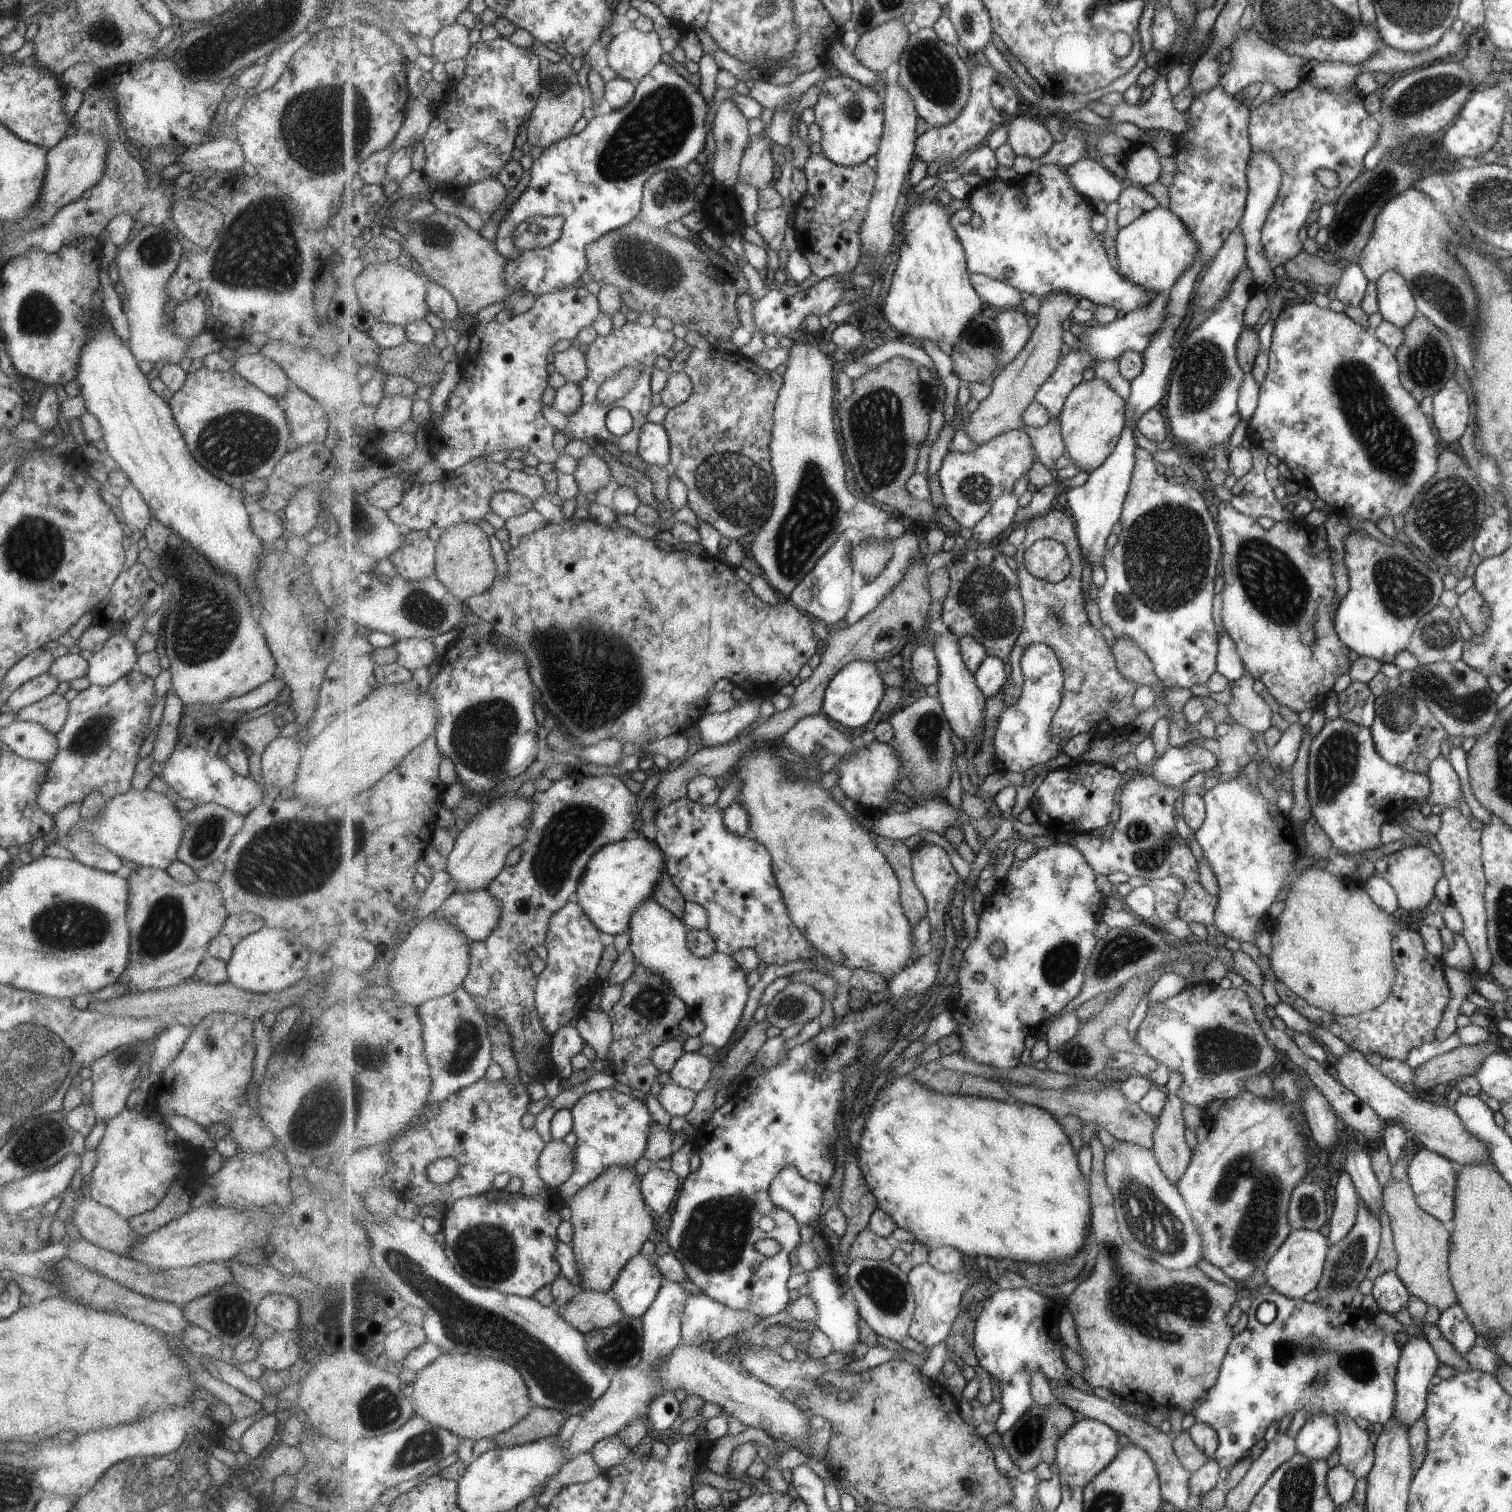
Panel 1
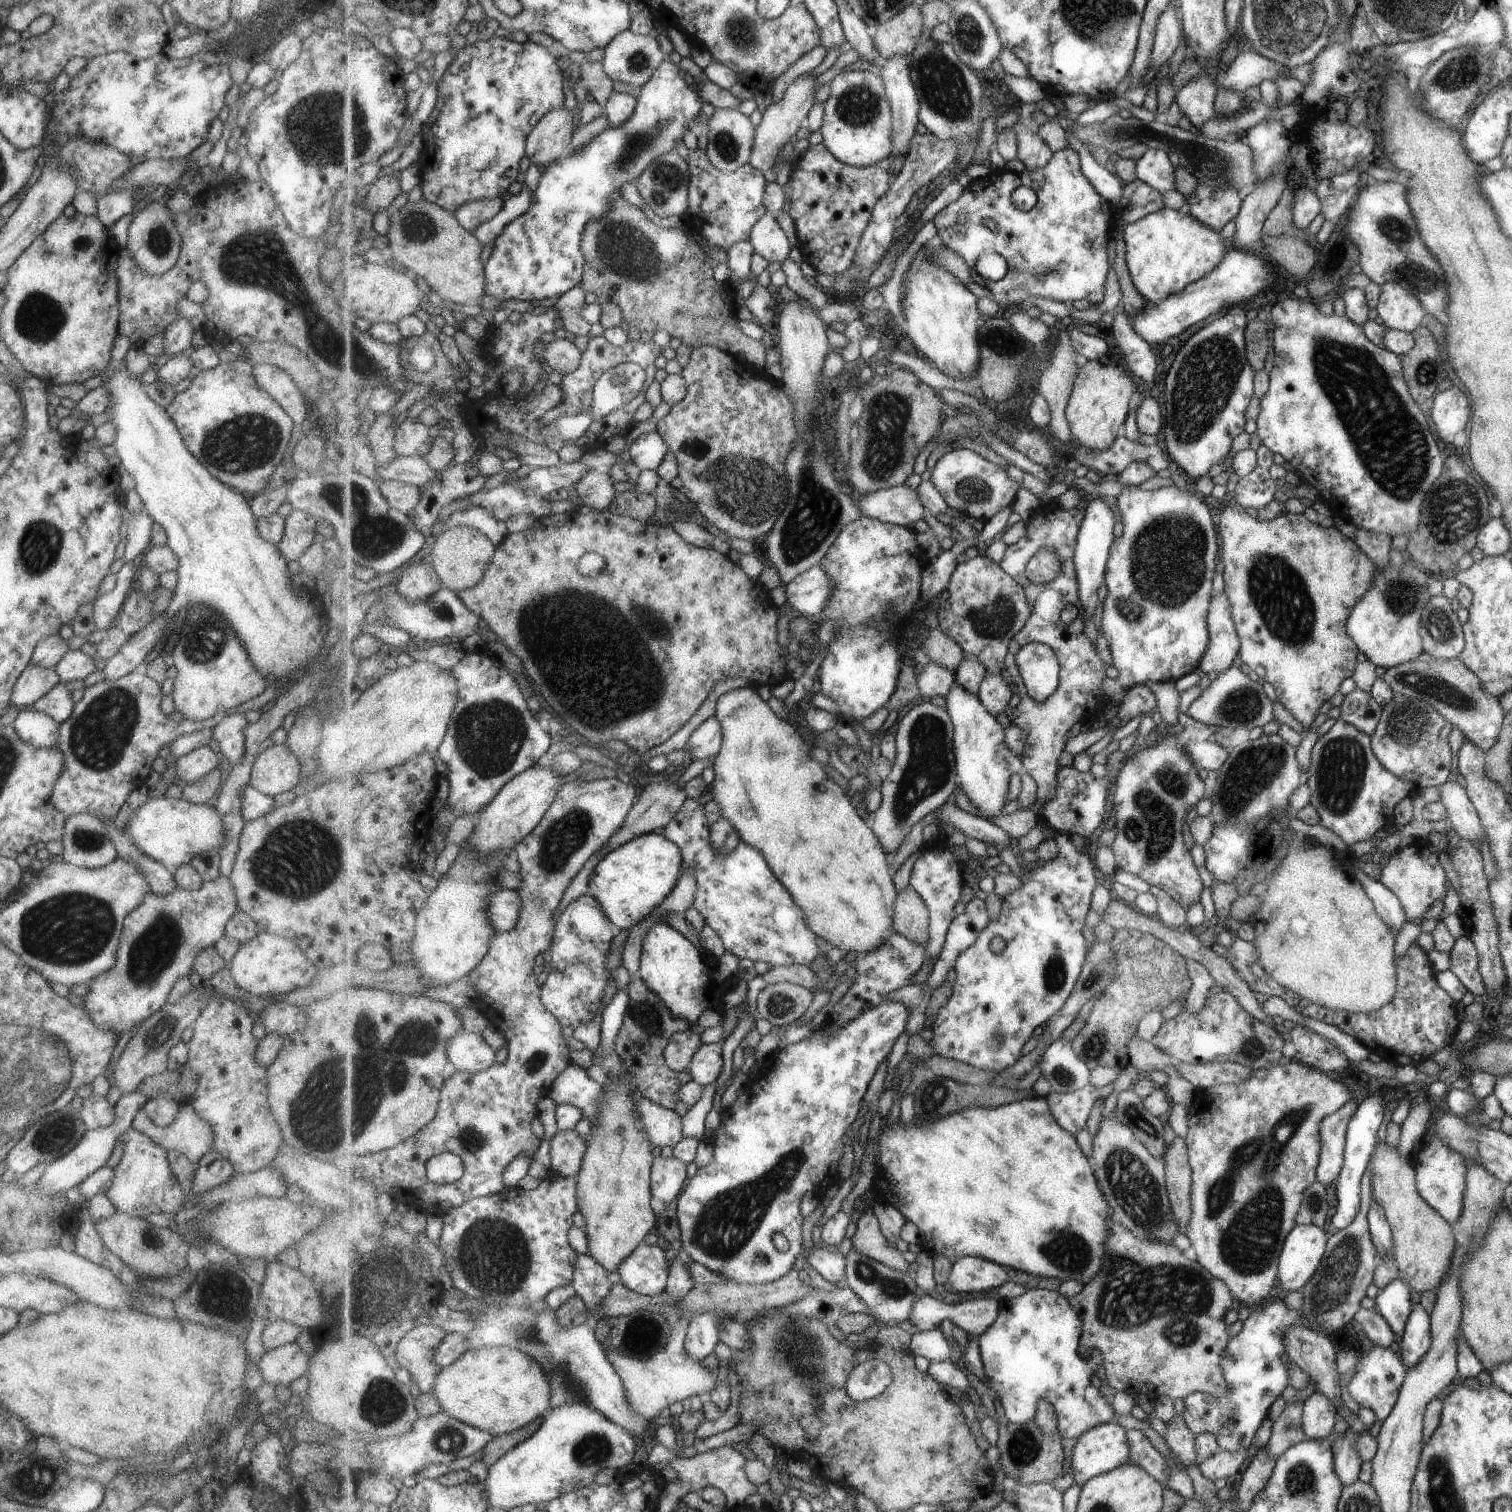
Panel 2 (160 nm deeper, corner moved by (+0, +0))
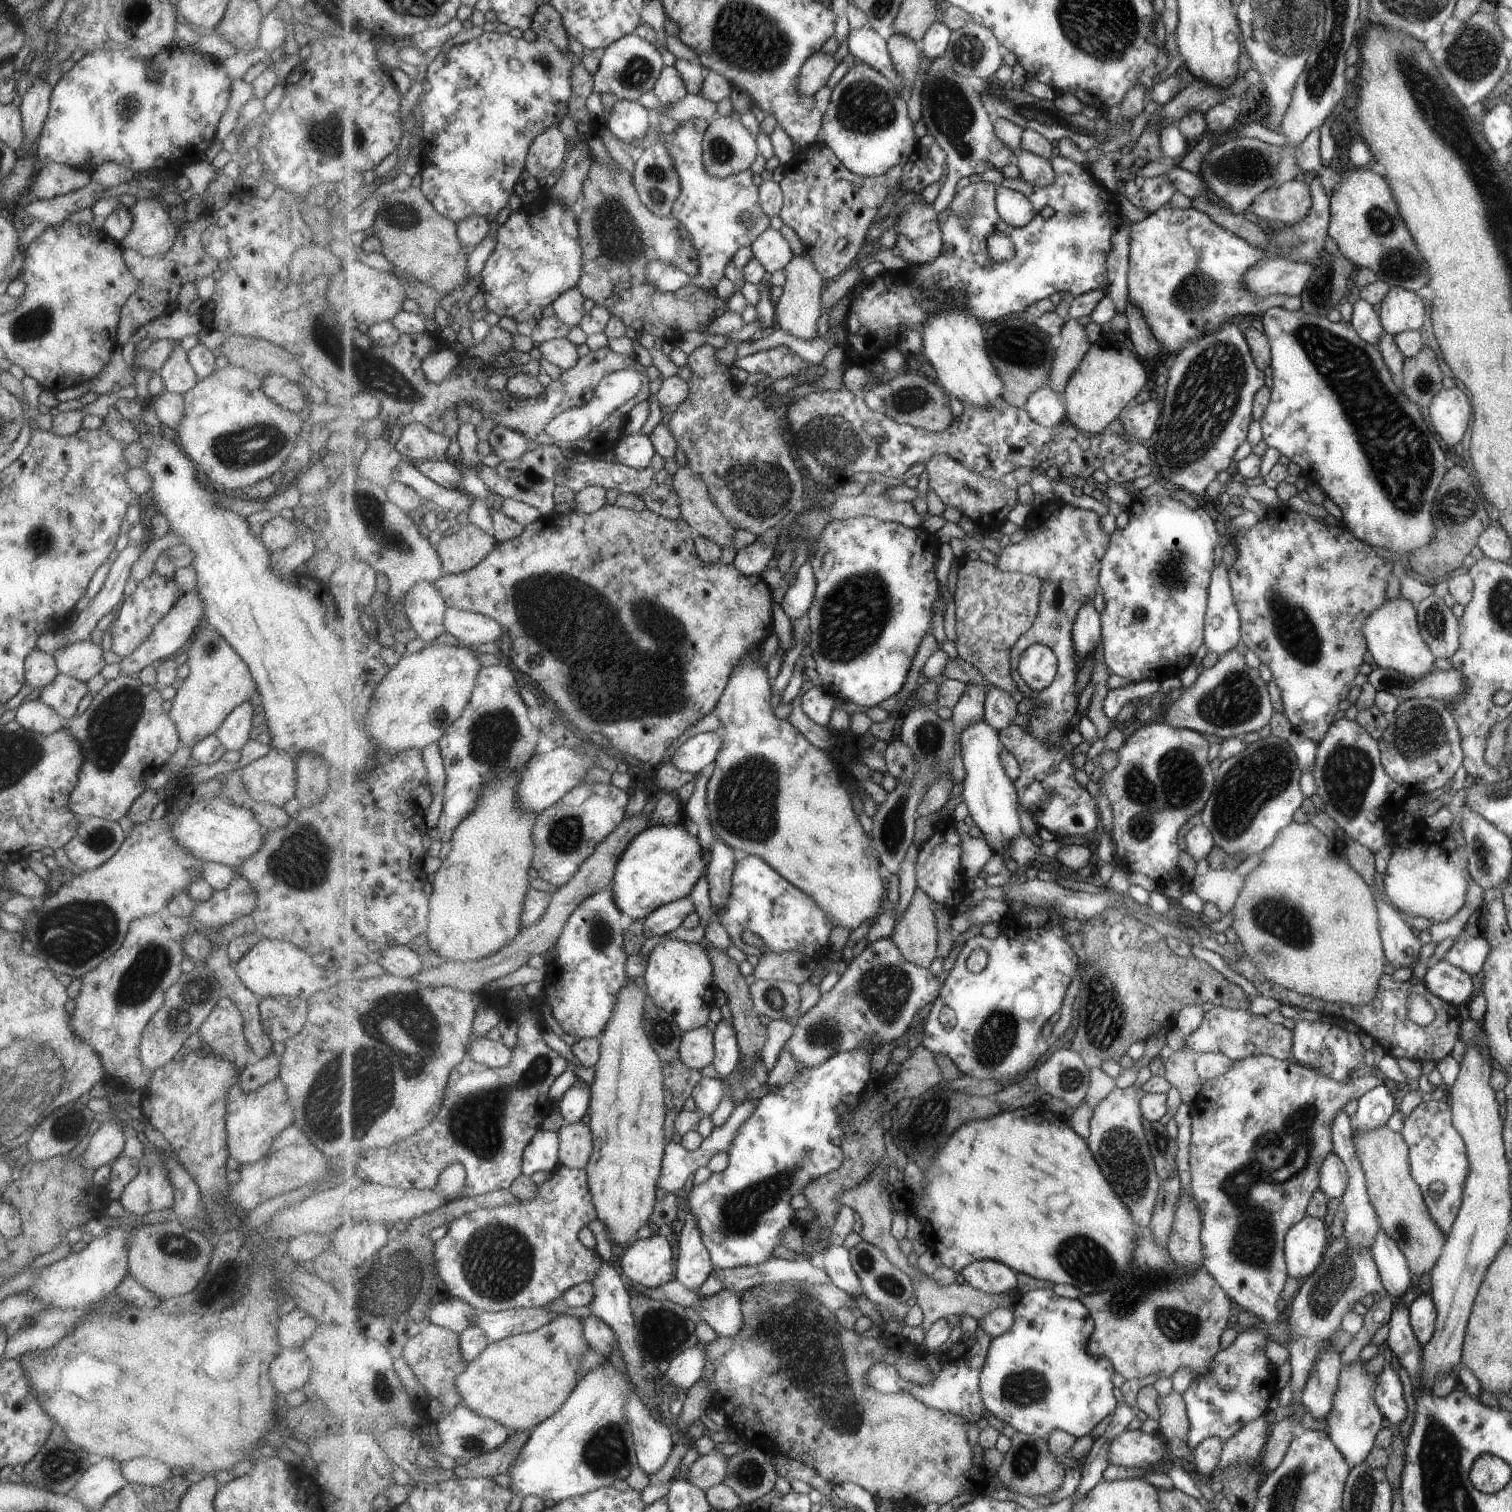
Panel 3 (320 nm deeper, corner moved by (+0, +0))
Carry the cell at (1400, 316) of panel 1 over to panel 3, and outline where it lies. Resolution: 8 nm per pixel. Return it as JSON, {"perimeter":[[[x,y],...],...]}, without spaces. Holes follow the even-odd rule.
{"perimeter":[[[1391,286],[1379,306],[1382,330],[1391,336],[1406,330],[1419,331],[1423,324],[1423,302],[1411,291]]]}

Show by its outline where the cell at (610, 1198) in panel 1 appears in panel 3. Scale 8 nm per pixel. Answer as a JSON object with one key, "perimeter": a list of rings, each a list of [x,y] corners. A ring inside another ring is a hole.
{"perimeter":[[[630,978],[618,996],[614,1015],[601,1035],[600,1056],[595,1064],[595,1075],[591,1083],[590,1127],[594,1133],[594,1151],[586,1166],[594,1205],[601,1219],[610,1230],[612,1241],[623,1247],[635,1242],[635,1232],[649,1225],[655,1208],[658,1184],[662,1175],[664,1156],[668,1144],[666,1132],[666,1088],[664,1085],[663,1061],[651,1044],[644,1027],[644,1006],[648,997],[642,980]]]}

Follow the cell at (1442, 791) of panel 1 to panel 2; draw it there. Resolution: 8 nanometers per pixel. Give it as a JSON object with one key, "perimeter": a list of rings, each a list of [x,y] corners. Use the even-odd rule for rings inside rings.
{"perimeter":[[[1460,779],[1457,782],[1445,781],[1444,783],[1441,783],[1439,786],[1437,786],[1437,789],[1440,794],[1439,801],[1441,801],[1444,804],[1444,807],[1446,810],[1446,818],[1451,822],[1452,829],[1462,839],[1467,839],[1468,841],[1471,841],[1475,846],[1477,846],[1477,850],[1478,850],[1479,843],[1485,841],[1486,836],[1485,836],[1484,830],[1482,829],[1480,820],[1476,815],[1477,812],[1475,812],[1475,809],[1473,808],[1471,801],[1467,798],[1465,789],[1463,787],[1463,783],[1460,781]]]}

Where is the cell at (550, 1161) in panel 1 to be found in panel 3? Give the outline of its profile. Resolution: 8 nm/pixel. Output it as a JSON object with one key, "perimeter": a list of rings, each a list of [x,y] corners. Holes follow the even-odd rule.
{"perimeter":[[[581,1121],[563,1124],[560,1134],[560,1165],[585,1169],[594,1151],[594,1133],[590,1125]]]}

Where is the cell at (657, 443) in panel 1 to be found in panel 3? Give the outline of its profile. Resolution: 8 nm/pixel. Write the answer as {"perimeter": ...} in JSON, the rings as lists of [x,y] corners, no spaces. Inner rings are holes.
{"perimeter":[[[625,434],[616,446],[615,460],[634,469],[644,469],[651,464],[655,452],[650,436]]]}

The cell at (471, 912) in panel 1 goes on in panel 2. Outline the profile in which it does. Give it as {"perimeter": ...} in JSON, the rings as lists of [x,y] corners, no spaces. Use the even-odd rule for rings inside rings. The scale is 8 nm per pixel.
{"perimeter":[[[503,889],[490,898],[488,913],[498,932],[512,931],[518,925],[523,905],[517,889]]]}

